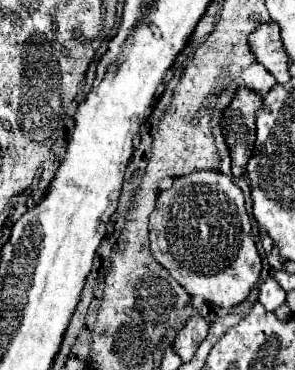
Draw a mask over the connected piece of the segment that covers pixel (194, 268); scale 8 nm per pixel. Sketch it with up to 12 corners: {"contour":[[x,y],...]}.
{"contour":[[221,172],[159,192],[155,260],[233,308],[261,258],[243,192]]}

